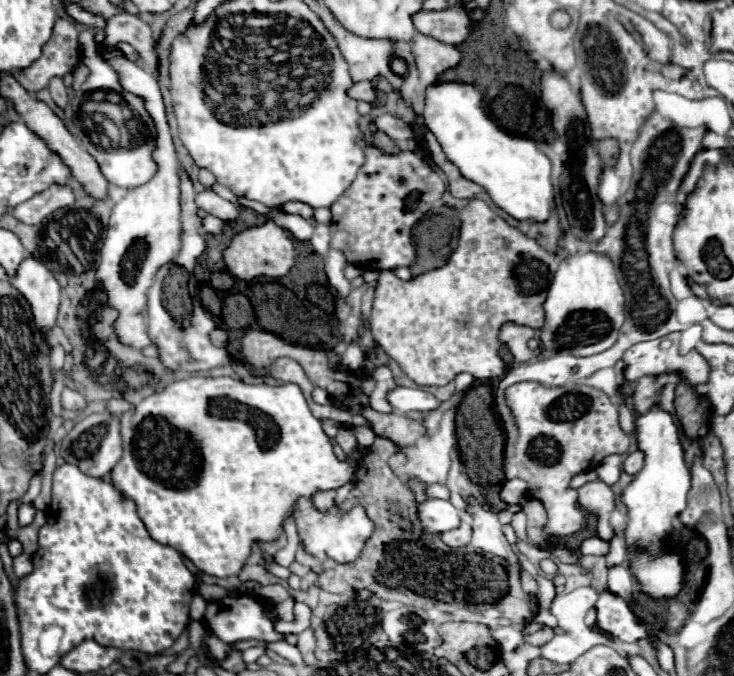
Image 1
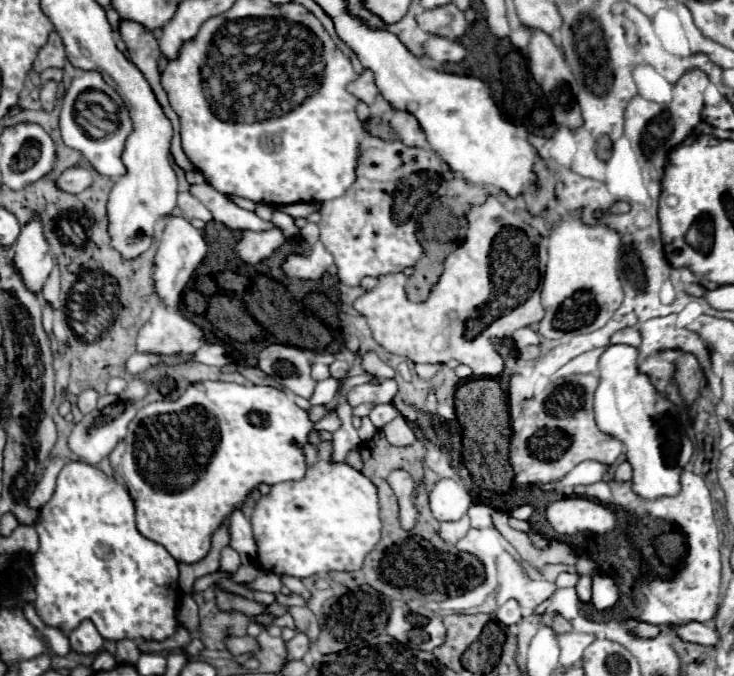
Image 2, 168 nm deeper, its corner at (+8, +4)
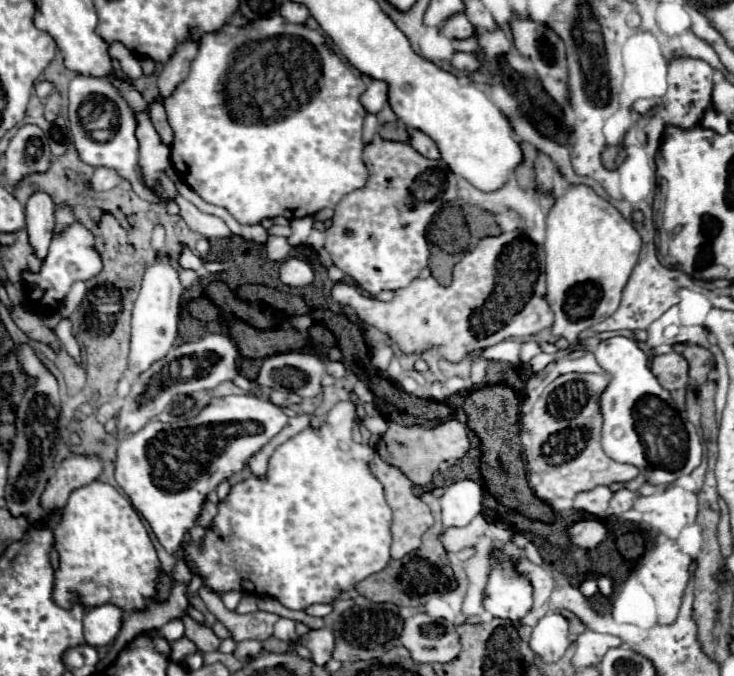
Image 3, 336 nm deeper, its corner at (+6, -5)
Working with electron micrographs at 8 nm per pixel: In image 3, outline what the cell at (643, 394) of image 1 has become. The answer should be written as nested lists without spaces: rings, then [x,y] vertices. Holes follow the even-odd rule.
[[[677,352],[655,356],[651,362],[651,372],[659,380],[659,384],[671,392],[679,408],[685,406],[685,390],[687,390],[687,380],[689,380],[687,368],[689,368],[687,360]]]

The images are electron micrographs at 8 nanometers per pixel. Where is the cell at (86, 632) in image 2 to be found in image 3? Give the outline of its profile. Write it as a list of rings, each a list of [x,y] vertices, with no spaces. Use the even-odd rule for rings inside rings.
[[[101,604],[87,610],[83,618],[85,638],[89,646],[105,646],[115,640],[121,624],[123,624],[125,612],[117,604]]]

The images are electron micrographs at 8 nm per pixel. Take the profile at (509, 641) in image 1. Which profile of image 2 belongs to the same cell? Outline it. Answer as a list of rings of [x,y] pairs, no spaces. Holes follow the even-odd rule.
[[[507,601],[505,605],[501,605],[499,609],[497,609],[497,621],[501,623],[501,625],[505,625],[505,627],[511,627],[511,625],[515,625],[515,623],[519,623],[521,621],[521,607],[517,605],[517,601]]]

